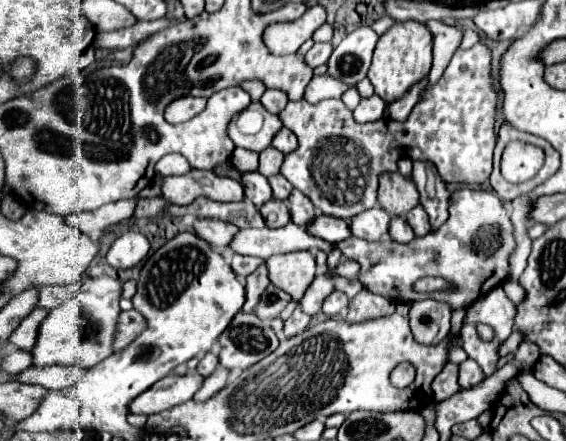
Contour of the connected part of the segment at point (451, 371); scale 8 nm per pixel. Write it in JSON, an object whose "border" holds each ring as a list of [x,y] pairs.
{"border":[[[446,364],[442,368],[442,372],[434,378],[432,382],[432,392],[434,392],[434,400],[444,400],[450,398],[452,394],[456,394],[460,390],[458,384],[458,364]]]}

